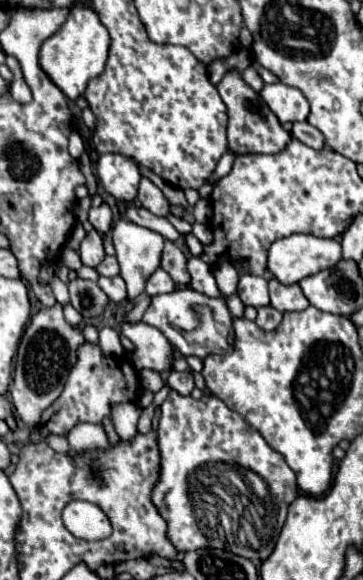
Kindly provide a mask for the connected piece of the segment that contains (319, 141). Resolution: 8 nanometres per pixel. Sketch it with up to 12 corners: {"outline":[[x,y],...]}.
{"outline":[[307,121],[293,123],[293,137],[311,149],[323,149],[325,137]]}

